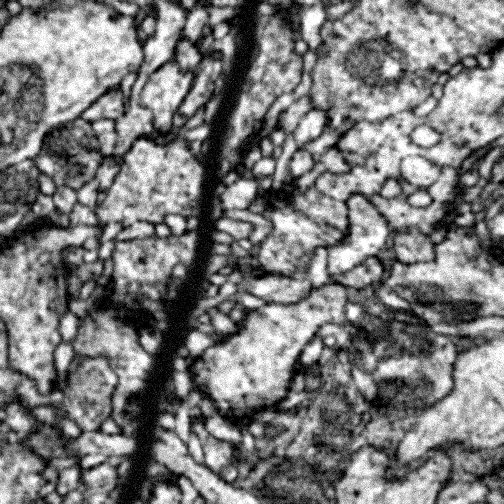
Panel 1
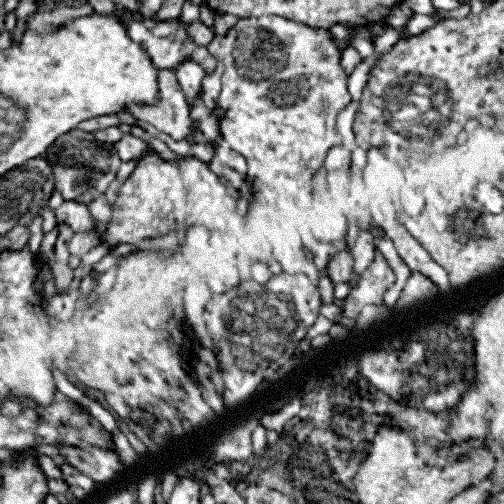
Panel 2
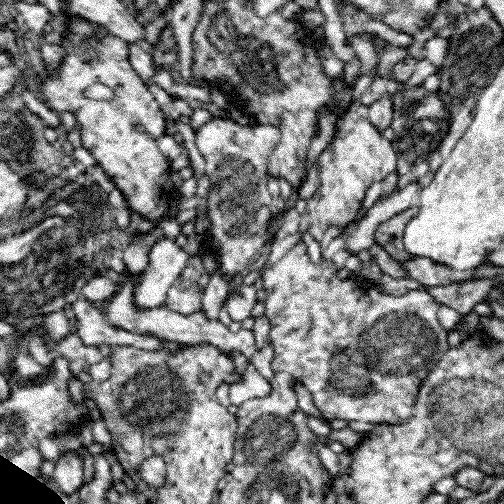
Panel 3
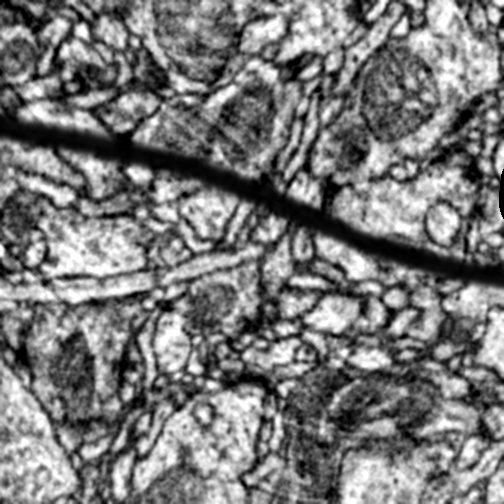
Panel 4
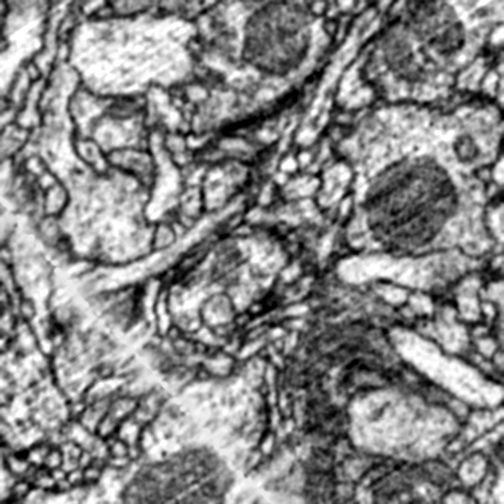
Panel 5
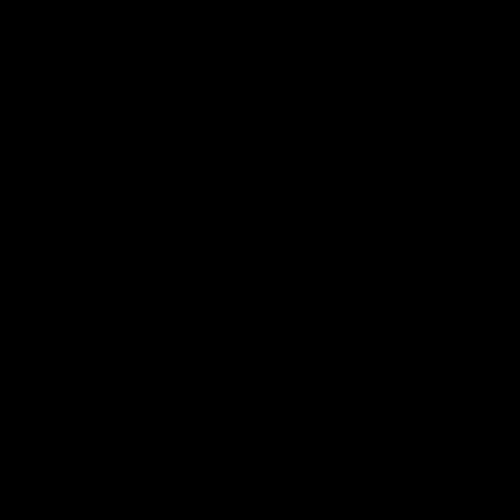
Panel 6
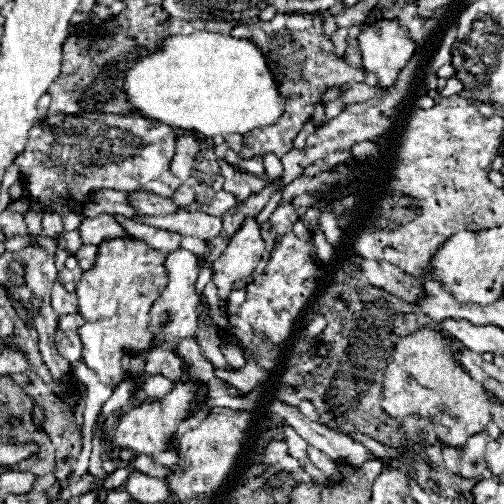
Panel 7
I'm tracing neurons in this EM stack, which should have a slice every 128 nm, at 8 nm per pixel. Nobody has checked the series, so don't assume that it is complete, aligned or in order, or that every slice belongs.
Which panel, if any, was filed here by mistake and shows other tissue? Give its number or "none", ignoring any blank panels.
none

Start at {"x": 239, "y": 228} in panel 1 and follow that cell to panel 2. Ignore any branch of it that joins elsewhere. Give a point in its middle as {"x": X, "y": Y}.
{"x": 340, "y": 268}

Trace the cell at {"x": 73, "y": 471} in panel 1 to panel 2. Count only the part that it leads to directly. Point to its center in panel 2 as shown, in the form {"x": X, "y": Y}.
{"x": 72, "y": 475}

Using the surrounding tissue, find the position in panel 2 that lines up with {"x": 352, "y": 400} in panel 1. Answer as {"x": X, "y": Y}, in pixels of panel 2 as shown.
{"x": 358, "y": 395}

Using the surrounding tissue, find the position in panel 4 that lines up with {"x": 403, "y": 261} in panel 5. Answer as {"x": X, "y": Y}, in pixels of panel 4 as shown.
{"x": 405, "y": 285}

